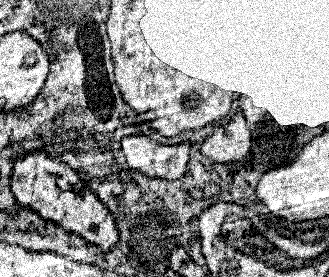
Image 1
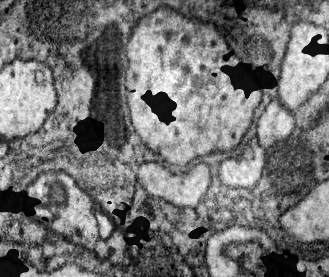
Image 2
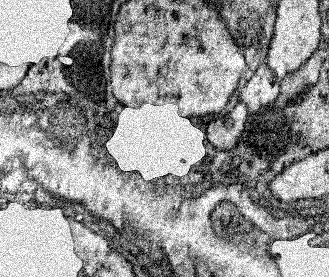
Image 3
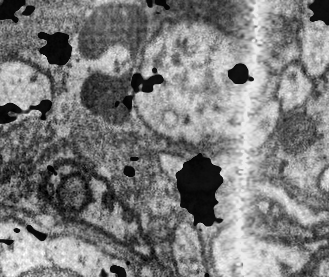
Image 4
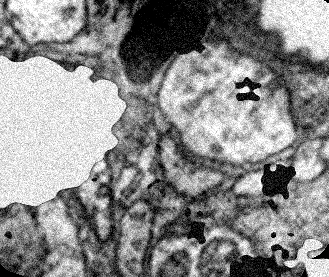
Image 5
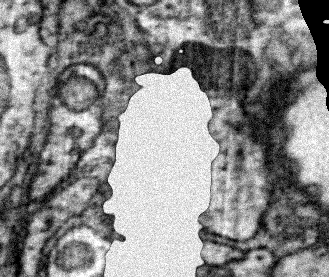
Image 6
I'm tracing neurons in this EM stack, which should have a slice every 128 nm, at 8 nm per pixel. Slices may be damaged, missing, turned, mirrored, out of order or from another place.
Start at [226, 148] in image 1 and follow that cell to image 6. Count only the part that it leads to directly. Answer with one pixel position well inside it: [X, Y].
[213, 254]

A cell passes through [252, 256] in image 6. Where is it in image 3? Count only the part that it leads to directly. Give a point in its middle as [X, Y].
[262, 90]

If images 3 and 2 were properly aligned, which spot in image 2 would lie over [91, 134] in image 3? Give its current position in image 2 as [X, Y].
[113, 175]

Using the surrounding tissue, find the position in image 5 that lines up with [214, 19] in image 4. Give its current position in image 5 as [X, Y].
[271, 52]

